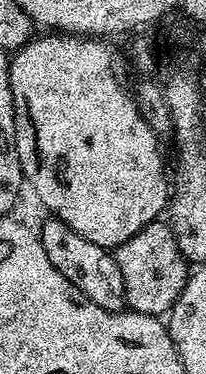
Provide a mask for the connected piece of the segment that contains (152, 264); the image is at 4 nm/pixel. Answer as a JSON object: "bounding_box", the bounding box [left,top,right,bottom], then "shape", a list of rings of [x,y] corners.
{"bounding_box":[113,219,188,317],"shape":[[[162,219],[149,221],[144,229],[132,235],[132,239],[113,250],[113,254],[116,267],[120,267],[126,305],[135,313],[147,313],[153,317],[169,314],[188,276],[188,262],[176,247],[169,224]]]}

